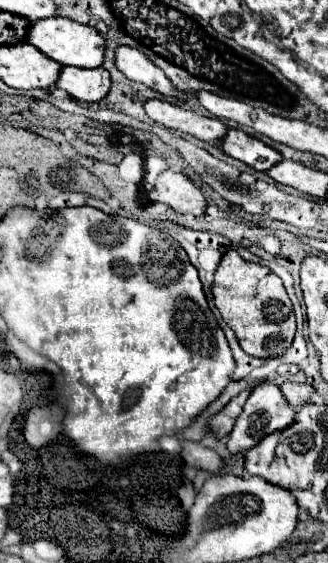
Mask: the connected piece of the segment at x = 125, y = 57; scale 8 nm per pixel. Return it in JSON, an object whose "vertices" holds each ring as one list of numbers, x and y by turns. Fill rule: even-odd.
{"vertices":[[118,46,116,48,116,66,118,70,134,82,142,82,146,86,150,86,152,90,164,94,164,96,178,96,180,100,186,100,184,92,178,92,170,80,166,78,166,74,152,64,150,58,146,58,140,50,130,48,130,46]]}

